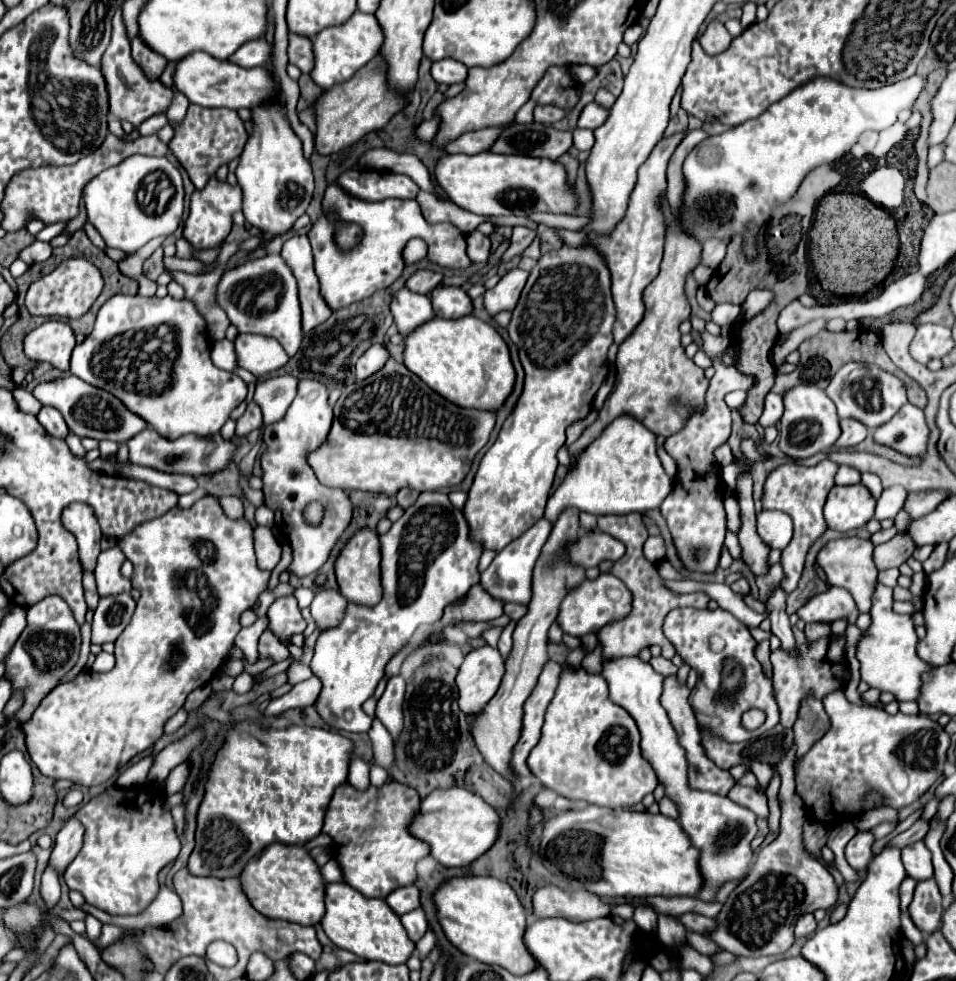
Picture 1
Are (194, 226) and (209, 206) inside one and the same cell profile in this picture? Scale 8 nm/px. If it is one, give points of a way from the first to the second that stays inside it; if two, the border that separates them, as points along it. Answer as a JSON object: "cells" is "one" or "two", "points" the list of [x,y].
{"cells":"one","points":[[199,225]]}

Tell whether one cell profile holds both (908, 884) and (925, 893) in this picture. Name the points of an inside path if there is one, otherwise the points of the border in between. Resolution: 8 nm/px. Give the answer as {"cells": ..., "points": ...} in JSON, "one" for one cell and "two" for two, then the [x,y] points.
{"cells":"two","points":[[908,914],[908,908],[911,904],[911,901],[913,900],[915,889],[917,888],[918,882]]}

